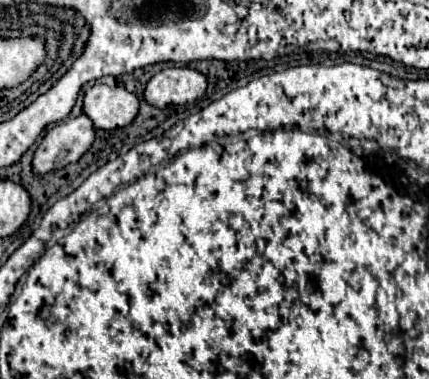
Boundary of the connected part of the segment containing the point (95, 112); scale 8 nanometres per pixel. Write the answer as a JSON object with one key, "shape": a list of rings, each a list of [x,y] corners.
{"shape":[[[93,85],[85,91],[83,111],[93,121],[95,129],[111,131],[127,127],[135,119],[139,111],[139,99],[119,85]]]}

